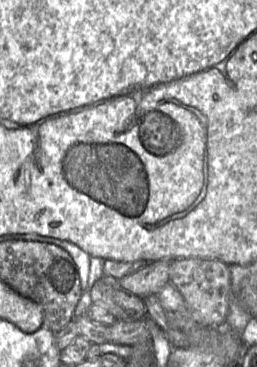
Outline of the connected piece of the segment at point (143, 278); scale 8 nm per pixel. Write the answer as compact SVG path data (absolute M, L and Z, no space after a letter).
M153 261L146 263L142 268L112 280L121 289L144 299L158 292L169 282L171 261Z

